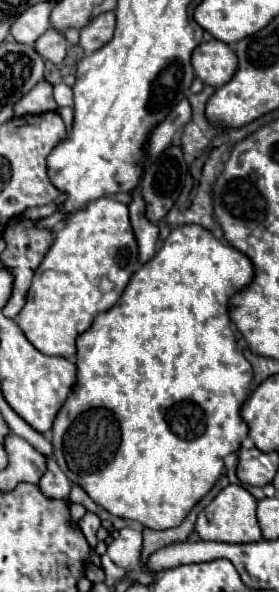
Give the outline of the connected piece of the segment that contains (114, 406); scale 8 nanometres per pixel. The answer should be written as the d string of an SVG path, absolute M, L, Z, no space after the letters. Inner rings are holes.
M185 224L185 226L175 228L169 234L169 238L163 242L159 252L135 272L135 276L129 280L119 302L113 308L97 314L93 324L77 338L77 382L67 402L59 410L51 428L53 430L53 456L59 468L65 472L65 476L73 484L81 486L89 494L89 498L101 508L105 508L109 514L125 518L125 520L137 520L145 528L155 528L155 530L177 528L185 520L187 512L215 486L215 482L219 480L223 472L225 458L237 452L241 442L247 438L249 428L243 422L239 410L247 398L249 384L253 378L253 368L235 344L235 332L229 320L227 302L237 290L245 288L251 280L253 280L253 262L245 254L217 240L209 230L195 224Z

